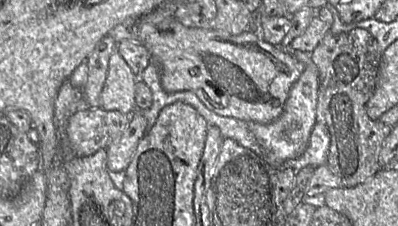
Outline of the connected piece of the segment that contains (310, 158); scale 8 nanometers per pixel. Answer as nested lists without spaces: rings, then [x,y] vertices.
[[[316,123],[312,129],[305,152],[297,159],[284,164],[282,167],[290,167],[299,170],[304,167],[315,168],[326,164],[329,142],[329,135],[324,125]]]

